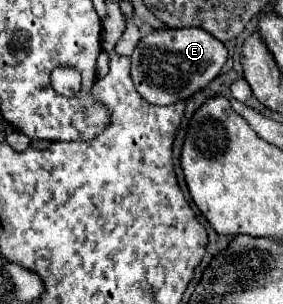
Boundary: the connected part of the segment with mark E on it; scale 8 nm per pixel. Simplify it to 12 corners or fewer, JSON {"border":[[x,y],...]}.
{"border":[[198,29],[142,37],[132,81],[152,105],[204,89],[228,49]]}

